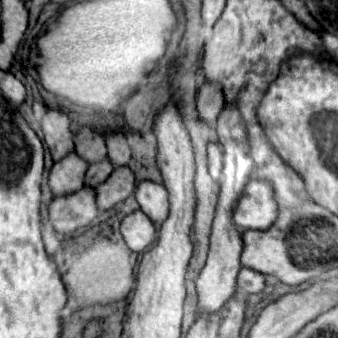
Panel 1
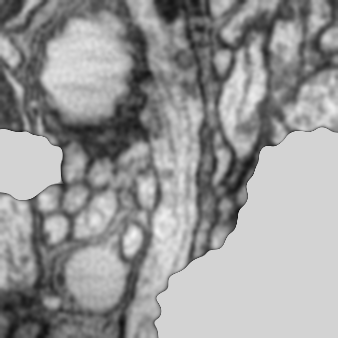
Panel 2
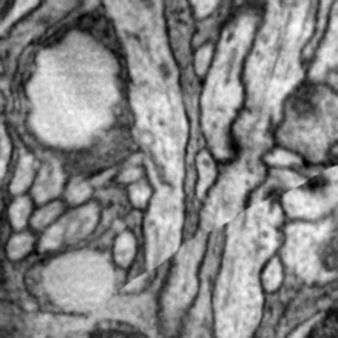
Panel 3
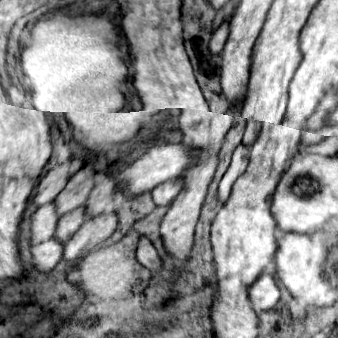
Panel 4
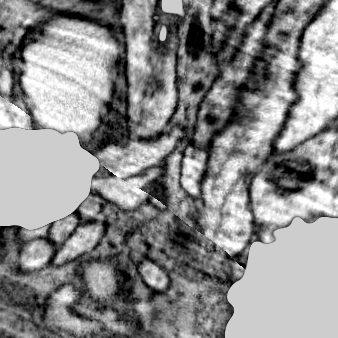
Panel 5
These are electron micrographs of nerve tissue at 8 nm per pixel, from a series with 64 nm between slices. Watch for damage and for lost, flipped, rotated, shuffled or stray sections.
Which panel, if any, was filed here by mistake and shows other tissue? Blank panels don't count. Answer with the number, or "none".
none

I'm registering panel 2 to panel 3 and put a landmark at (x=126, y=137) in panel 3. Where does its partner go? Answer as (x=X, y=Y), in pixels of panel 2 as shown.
(x=135, y=122)

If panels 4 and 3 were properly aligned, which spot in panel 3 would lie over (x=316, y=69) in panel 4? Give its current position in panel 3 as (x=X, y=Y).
(x=317, y=88)

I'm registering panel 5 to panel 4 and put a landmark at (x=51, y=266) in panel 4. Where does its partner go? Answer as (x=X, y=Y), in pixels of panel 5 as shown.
(x=47, y=260)

